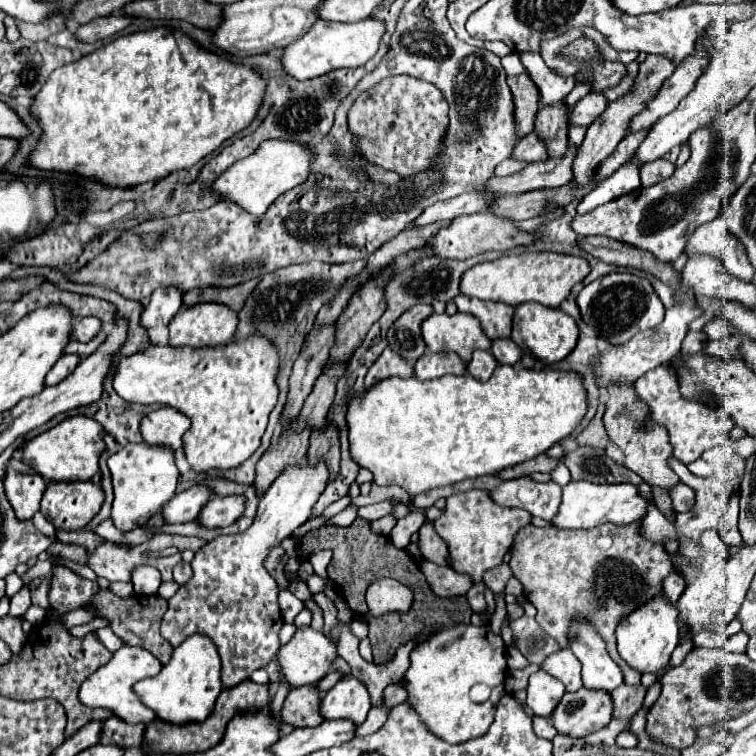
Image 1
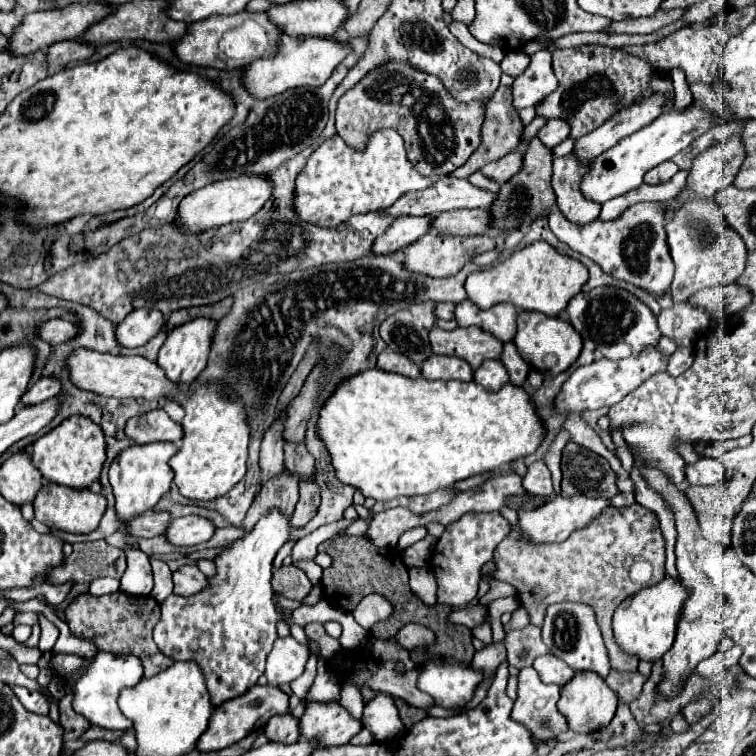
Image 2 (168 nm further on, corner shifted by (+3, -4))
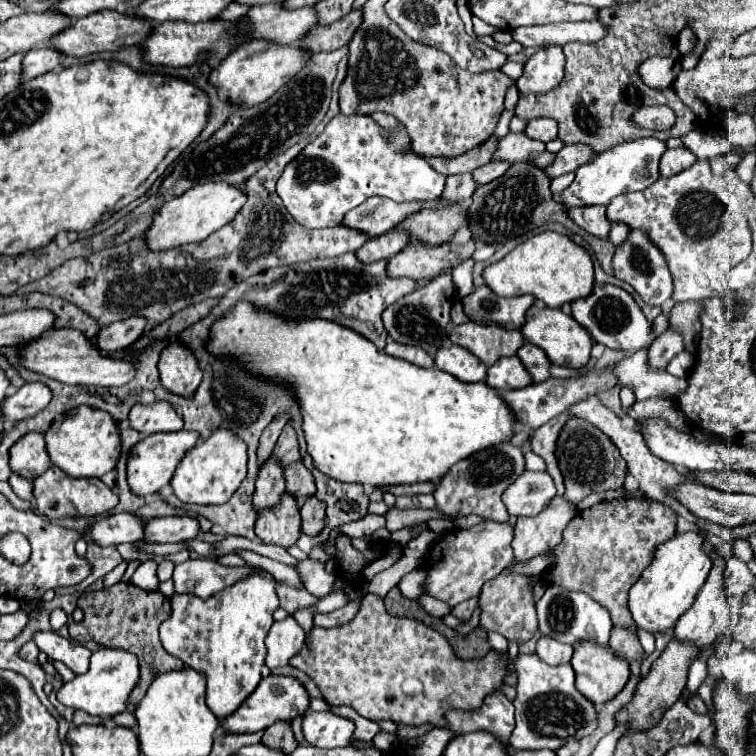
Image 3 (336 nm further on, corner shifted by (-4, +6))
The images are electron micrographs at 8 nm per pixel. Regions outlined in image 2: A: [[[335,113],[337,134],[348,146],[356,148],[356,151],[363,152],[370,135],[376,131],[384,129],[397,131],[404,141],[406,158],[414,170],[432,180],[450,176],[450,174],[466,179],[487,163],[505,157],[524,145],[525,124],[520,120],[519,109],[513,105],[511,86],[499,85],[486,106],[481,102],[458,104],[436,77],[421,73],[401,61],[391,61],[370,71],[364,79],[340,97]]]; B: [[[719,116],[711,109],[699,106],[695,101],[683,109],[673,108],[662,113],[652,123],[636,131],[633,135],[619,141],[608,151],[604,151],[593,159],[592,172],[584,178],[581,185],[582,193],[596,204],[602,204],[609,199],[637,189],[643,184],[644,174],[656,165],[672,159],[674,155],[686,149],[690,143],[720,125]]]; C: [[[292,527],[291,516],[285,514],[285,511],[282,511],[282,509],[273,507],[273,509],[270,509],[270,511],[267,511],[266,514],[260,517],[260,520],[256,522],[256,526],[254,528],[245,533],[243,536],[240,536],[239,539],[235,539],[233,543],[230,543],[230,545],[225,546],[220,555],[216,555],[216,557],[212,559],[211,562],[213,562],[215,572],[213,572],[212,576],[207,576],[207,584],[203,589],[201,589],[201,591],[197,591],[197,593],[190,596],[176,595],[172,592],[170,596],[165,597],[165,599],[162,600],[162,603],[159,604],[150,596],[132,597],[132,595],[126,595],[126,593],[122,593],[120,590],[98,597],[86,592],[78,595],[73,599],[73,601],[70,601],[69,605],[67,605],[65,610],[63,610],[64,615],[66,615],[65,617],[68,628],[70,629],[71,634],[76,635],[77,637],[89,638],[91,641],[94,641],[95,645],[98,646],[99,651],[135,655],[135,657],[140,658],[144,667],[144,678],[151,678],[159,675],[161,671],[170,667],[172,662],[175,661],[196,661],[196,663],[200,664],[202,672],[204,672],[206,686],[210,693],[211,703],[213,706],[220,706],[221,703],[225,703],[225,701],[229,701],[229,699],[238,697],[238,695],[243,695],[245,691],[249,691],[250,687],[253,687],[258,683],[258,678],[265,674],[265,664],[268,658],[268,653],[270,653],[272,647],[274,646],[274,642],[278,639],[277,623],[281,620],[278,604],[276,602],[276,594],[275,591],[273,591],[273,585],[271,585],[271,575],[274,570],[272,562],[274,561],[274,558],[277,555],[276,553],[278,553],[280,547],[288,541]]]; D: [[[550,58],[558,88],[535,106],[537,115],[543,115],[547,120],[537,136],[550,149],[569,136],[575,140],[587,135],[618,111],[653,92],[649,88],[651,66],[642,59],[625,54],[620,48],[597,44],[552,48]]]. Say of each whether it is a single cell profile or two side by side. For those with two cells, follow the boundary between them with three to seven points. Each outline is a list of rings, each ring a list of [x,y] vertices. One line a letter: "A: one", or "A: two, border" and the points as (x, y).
A: two, border (484, 106), (484, 120), (480, 127), (480, 140), (477, 147), (451, 173)
B: one
C: two, border (159, 604), (160, 616), (152, 629), (152, 638), (157, 648), (173, 661)
D: two, border (547, 120), (549, 118), (562, 118), (570, 127), (569, 135)

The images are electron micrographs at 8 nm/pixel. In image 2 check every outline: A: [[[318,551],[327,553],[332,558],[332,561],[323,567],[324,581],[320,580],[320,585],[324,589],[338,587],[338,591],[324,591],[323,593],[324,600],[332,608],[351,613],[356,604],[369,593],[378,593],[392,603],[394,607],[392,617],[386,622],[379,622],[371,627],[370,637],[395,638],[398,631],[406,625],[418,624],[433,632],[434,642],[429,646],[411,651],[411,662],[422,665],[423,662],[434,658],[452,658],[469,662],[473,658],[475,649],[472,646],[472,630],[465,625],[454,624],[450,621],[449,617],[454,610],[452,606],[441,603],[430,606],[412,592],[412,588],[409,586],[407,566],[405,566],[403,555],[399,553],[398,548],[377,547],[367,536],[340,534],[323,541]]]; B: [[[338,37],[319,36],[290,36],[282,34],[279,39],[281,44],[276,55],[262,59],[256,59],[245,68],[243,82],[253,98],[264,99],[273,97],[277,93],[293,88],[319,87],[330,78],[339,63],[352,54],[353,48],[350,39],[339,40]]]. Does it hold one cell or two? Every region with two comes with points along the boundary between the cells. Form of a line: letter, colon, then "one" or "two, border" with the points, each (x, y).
A: one
B: one

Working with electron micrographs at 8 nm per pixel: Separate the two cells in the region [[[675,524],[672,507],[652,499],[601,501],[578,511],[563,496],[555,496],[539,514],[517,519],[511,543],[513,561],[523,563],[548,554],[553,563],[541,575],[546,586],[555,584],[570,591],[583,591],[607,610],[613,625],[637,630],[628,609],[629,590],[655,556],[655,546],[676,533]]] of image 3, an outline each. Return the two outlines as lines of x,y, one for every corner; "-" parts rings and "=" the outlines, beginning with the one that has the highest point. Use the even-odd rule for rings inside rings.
555,496
539,514
519,517
511,543
513,561
523,563
537,555
549,555
561,543
563,530
575,515
578,515
578,507
563,496
=
620,498
601,501
578,511
563,530
561,543
550,552
553,563
541,575
546,586
562,585
583,591
607,610
613,625
637,630
628,609
628,593
655,556
655,546
676,533
676,513
672,507
652,499

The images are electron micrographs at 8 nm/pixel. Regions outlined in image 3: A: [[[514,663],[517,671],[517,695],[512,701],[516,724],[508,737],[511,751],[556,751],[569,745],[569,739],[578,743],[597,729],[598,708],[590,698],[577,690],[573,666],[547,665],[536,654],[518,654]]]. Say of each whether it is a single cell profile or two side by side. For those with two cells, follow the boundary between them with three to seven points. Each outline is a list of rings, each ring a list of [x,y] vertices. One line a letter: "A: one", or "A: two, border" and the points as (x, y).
A: one

